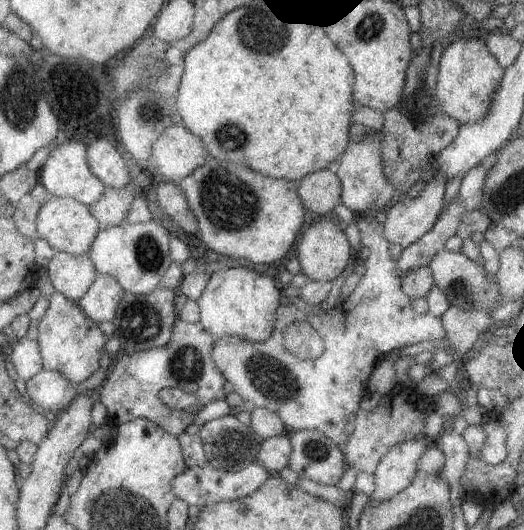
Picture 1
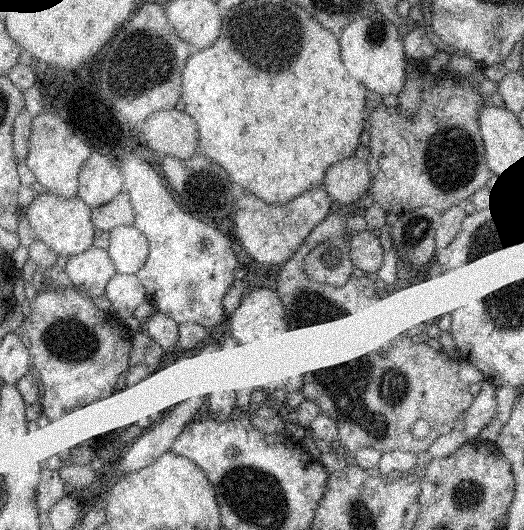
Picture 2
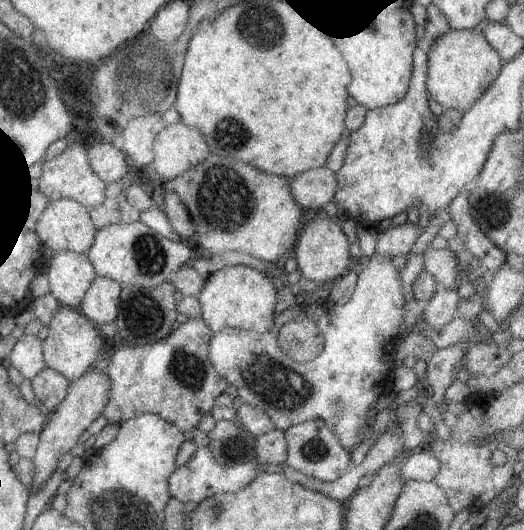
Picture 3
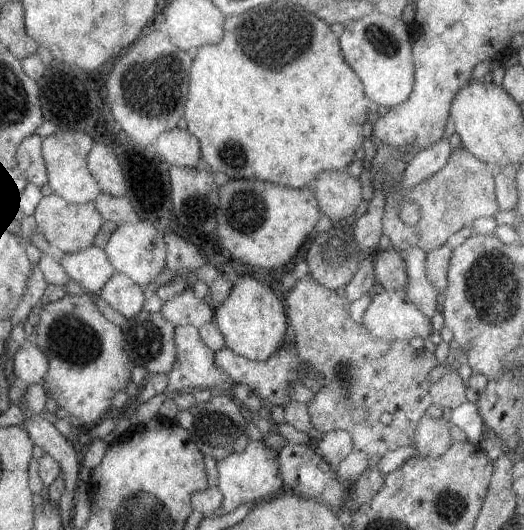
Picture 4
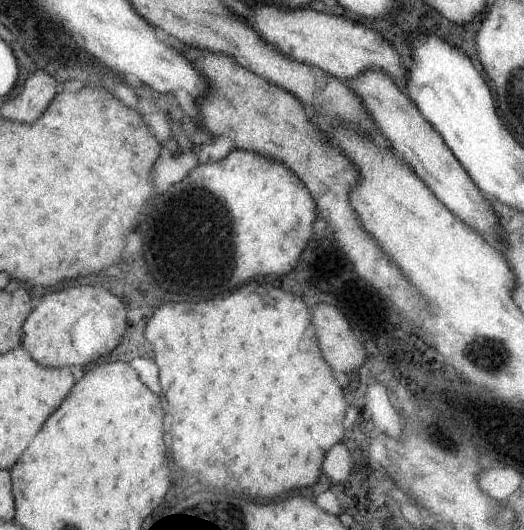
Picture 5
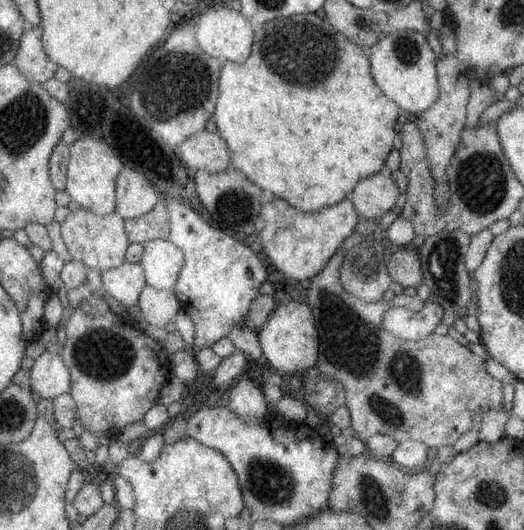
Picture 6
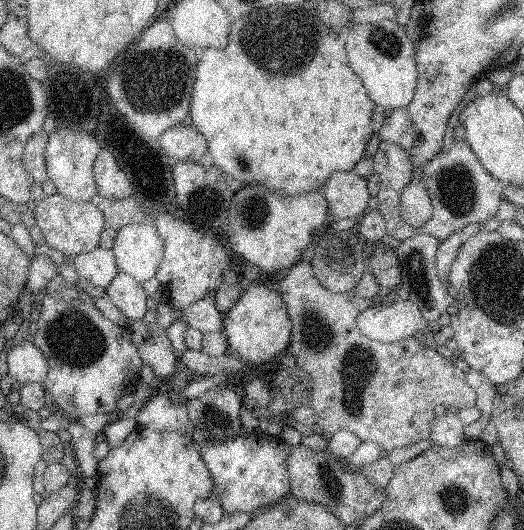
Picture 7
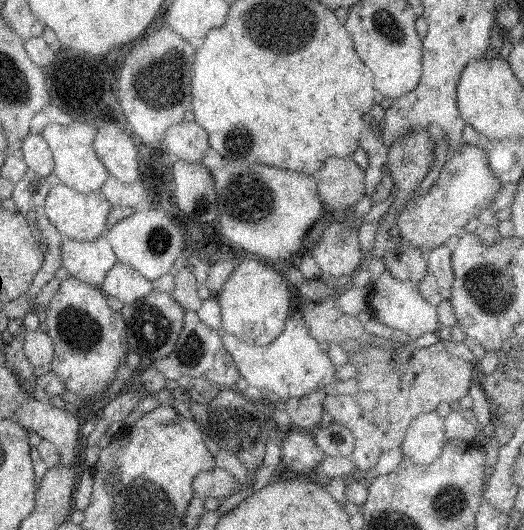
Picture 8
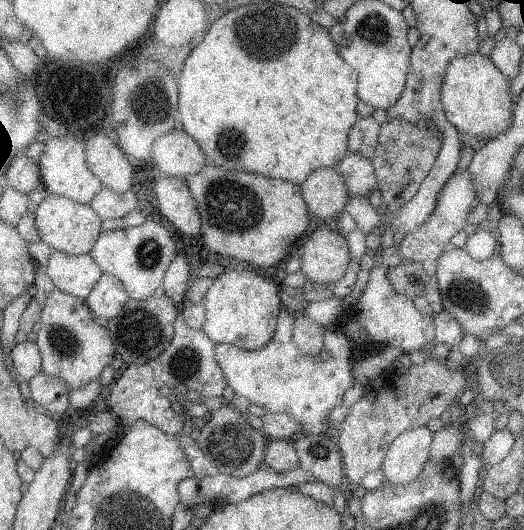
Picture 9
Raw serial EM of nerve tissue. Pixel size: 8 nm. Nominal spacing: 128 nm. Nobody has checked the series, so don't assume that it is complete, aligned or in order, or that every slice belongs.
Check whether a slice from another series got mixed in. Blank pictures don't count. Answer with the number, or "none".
5

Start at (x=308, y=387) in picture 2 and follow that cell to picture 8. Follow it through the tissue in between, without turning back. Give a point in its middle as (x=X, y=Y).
(x=409, y=381)

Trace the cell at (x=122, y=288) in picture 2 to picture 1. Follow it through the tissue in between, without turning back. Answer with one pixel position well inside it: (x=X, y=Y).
(x=101, y=302)

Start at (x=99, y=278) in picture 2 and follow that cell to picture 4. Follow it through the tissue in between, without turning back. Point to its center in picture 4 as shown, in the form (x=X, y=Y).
(x=92, y=269)

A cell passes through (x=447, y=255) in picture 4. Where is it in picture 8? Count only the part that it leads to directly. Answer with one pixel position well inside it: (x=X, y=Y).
(x=440, y=259)

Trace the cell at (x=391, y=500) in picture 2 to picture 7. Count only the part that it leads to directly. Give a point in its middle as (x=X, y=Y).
(x=318, y=477)

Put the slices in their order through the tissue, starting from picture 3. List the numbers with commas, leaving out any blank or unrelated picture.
3, 1, 9, 8, 4, 7, 6, 2

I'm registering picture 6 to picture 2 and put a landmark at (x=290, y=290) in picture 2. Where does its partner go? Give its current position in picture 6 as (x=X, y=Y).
(x=326, y=309)

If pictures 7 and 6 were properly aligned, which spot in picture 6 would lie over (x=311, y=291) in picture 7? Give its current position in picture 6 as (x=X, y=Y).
(x=335, y=296)

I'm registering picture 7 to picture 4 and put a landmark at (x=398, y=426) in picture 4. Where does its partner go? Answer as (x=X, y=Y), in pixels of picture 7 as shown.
(x=398, y=426)

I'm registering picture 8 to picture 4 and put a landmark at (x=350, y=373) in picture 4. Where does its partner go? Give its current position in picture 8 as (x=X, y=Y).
(x=359, y=363)

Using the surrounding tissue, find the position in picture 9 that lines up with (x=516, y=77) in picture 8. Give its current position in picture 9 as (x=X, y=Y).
(x=506, y=86)

